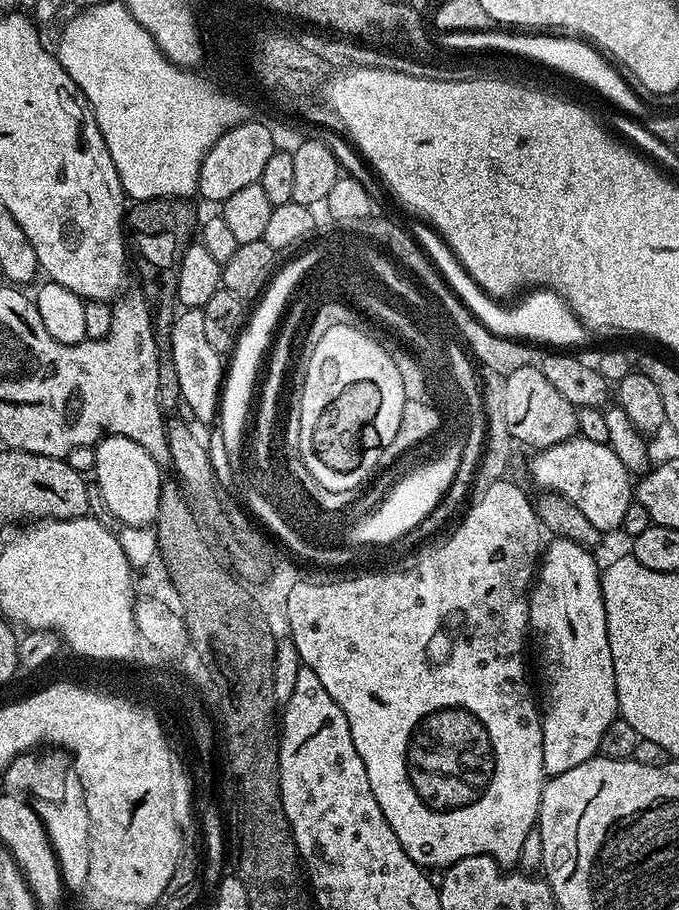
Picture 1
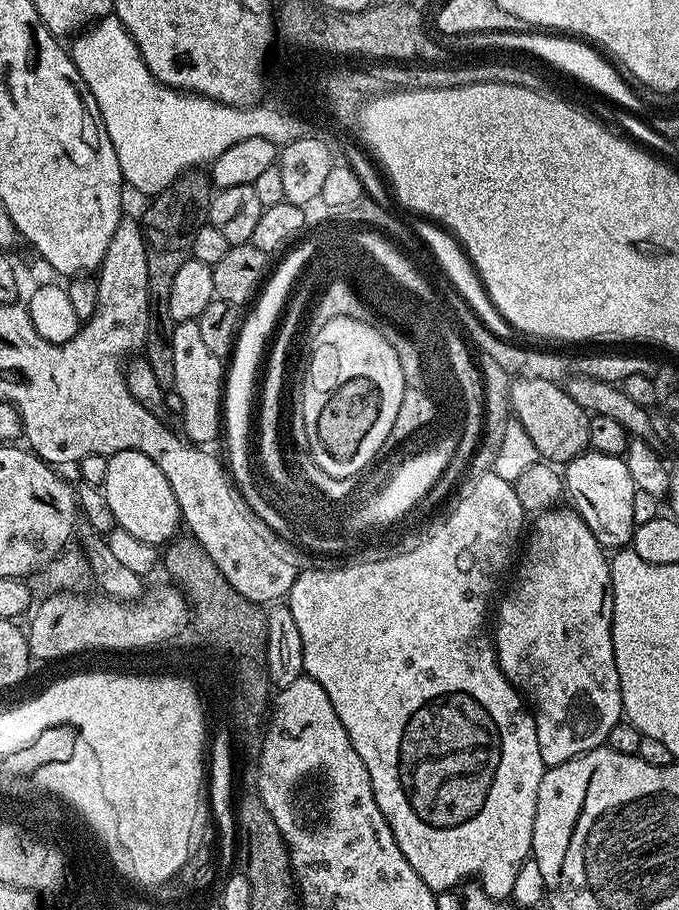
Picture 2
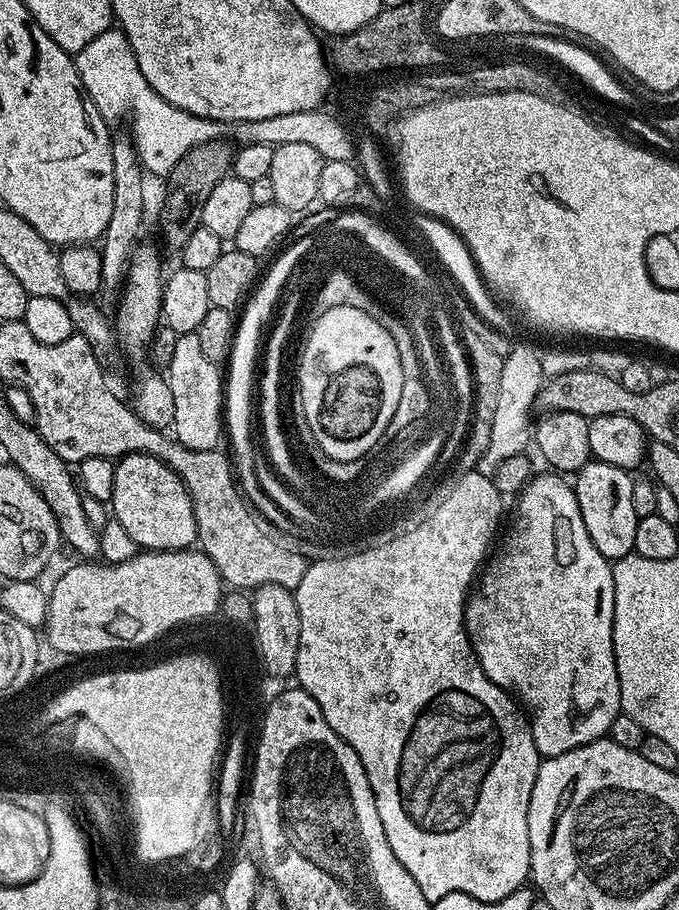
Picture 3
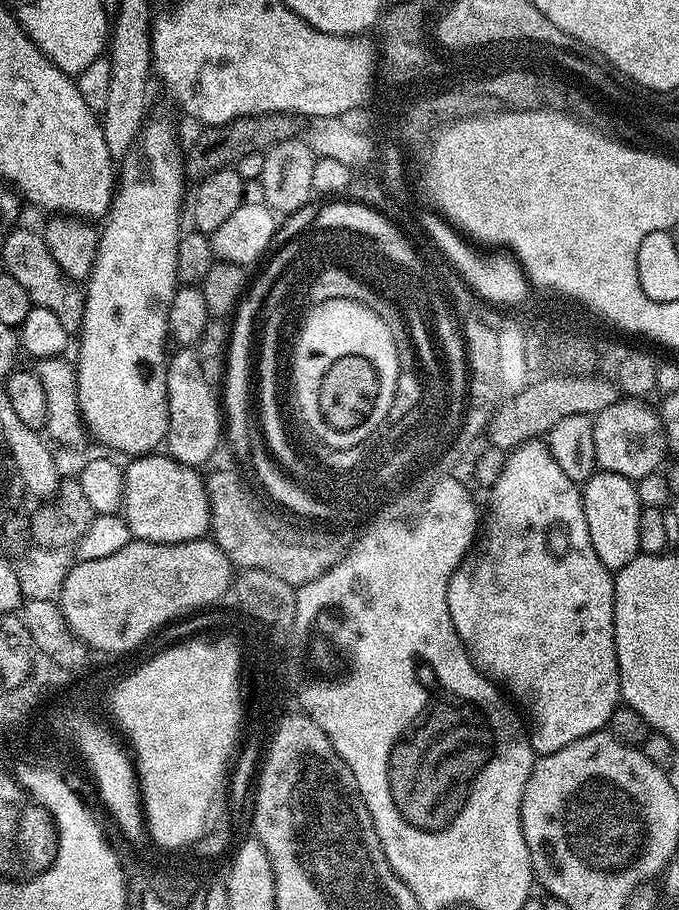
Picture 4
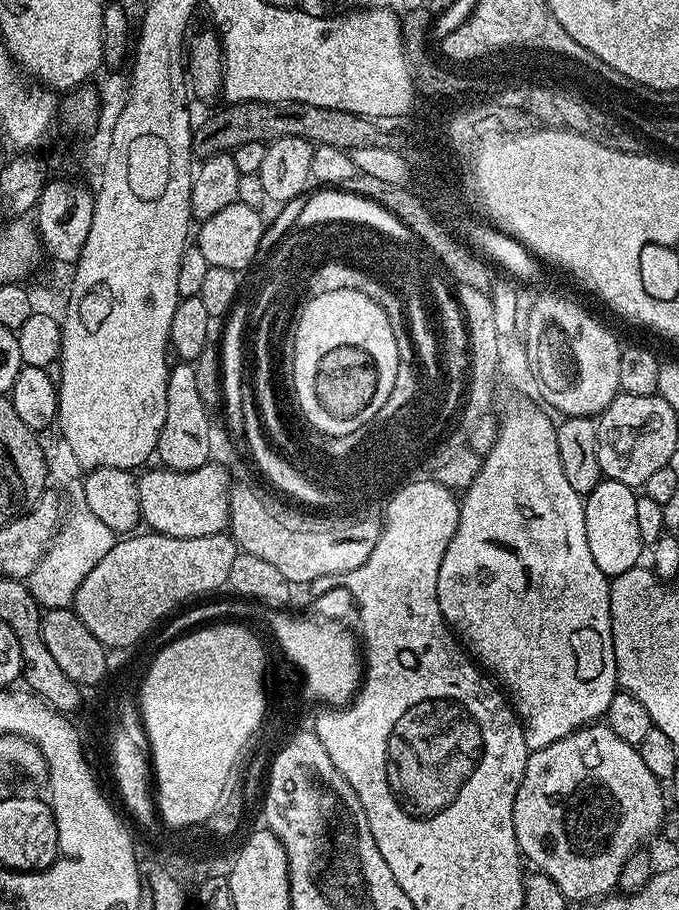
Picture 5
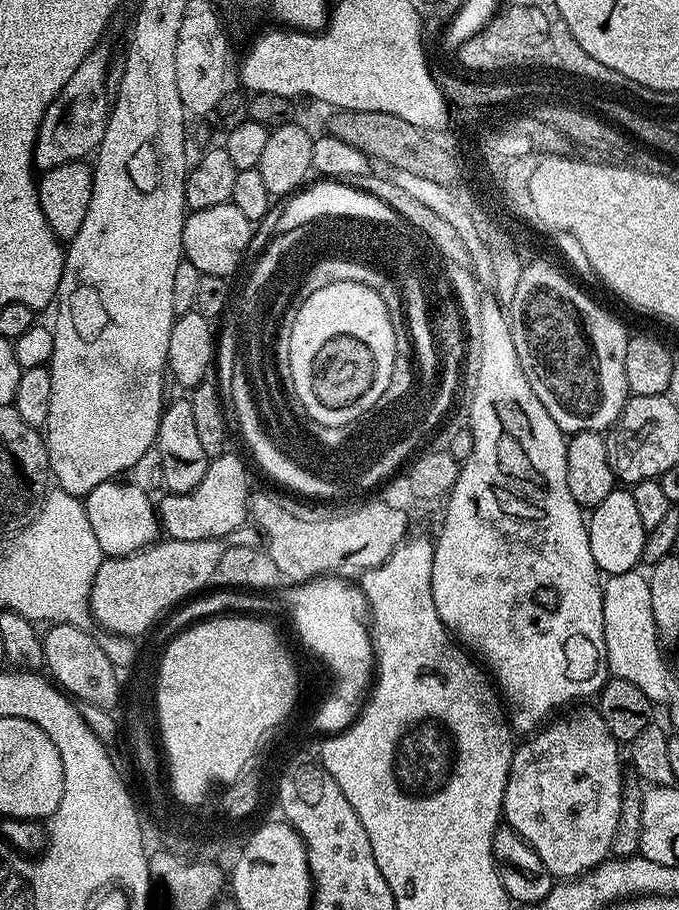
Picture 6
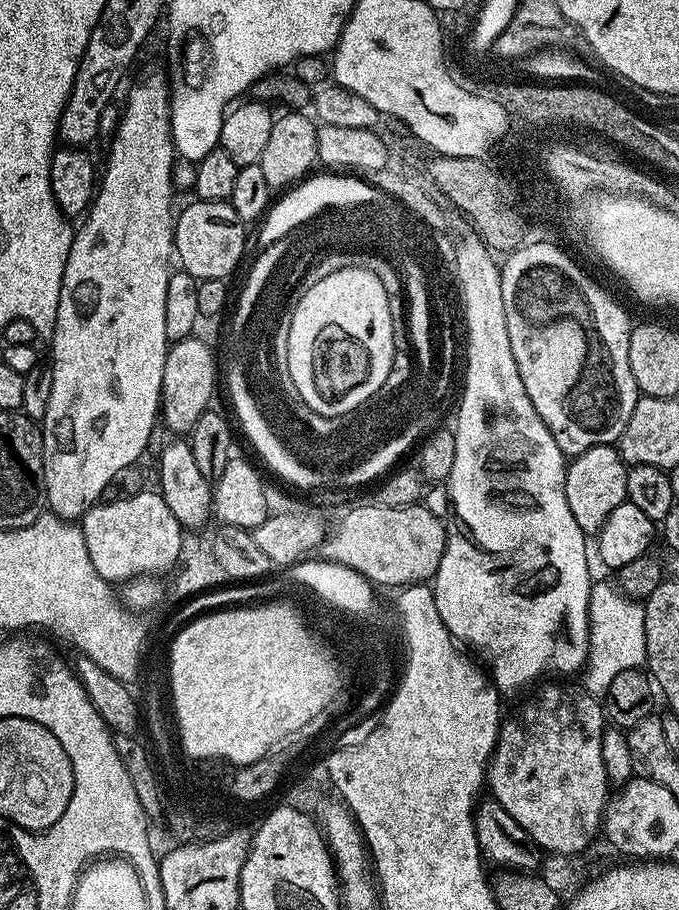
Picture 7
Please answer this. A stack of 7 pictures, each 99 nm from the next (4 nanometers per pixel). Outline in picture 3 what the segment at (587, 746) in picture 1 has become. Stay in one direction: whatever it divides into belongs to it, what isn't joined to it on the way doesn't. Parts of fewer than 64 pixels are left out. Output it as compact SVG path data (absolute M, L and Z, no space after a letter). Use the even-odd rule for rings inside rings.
M548 474L552 476L533 475L523 492L519 493L516 504L516 517L512 525L503 533L498 547L491 553L490 559L483 565L474 587L468 593L468 601L464 603L464 629L468 631L468 637L472 643L472 649L476 652L478 662L490 678L503 692L515 698L526 709L530 717L530 727L534 746L541 758L566 754L566 750L574 750L578 746L586 746L595 740L607 737L610 726L616 716L621 715L620 687L618 686L618 670L614 658L614 642L612 641L612 623L614 622L614 578L612 577L612 564L594 546L590 534L586 530L586 522L582 522L582 510L578 506L576 489L568 484L563 475Z

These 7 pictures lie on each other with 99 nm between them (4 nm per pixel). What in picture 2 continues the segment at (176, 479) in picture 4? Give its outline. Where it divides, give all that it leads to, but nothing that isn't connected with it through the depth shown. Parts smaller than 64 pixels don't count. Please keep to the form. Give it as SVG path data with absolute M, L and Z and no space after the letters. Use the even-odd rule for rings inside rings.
M122 450L107 459L102 491L116 519L116 527L134 534L134 538L142 538L142 542L157 546L175 540L181 531L182 521L178 498L174 498L174 490L170 490L166 474L162 474L146 454L138 454L138 450Z

